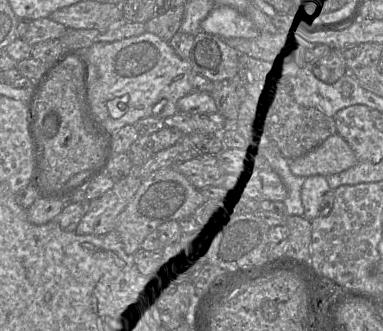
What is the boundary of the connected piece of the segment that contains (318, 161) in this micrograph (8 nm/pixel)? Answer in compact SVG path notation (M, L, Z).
M337 133L329 136L308 153L290 160L290 171L296 176L309 177L338 174L357 163L348 143Z

